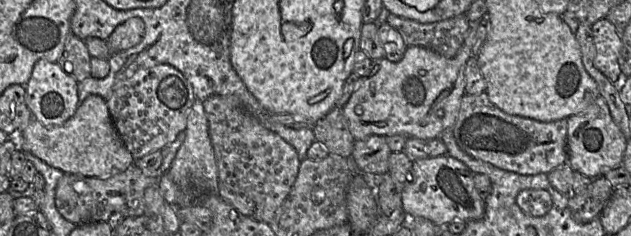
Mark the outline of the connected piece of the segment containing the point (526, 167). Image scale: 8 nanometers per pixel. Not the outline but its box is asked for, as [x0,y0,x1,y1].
[452,92,567,175]

